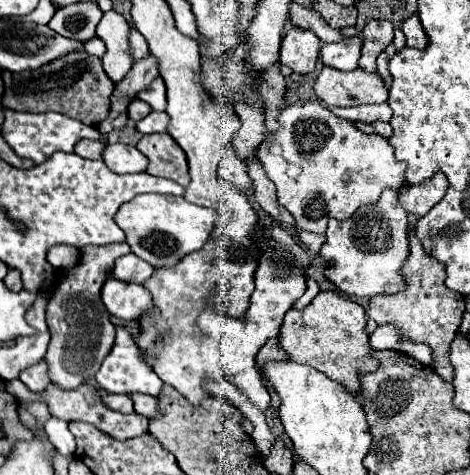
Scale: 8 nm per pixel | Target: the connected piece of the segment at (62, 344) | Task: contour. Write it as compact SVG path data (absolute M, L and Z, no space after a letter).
M116 243L112 247L84 247L80 263L74 269L66 269L62 279L58 279L58 291L54 291L46 311L52 341L44 357L54 385L62 389L76 389L96 375L102 359L110 353L114 343L114 325L100 299L100 289L108 279L114 261L128 253L128 243Z

